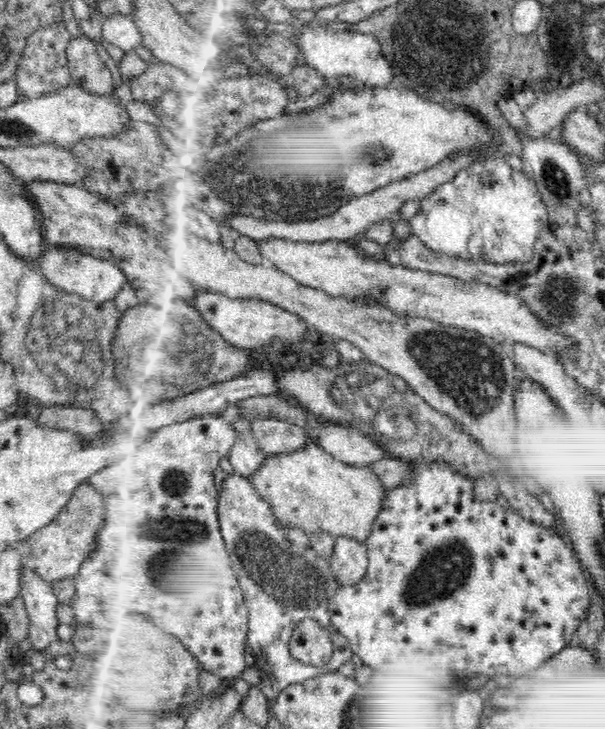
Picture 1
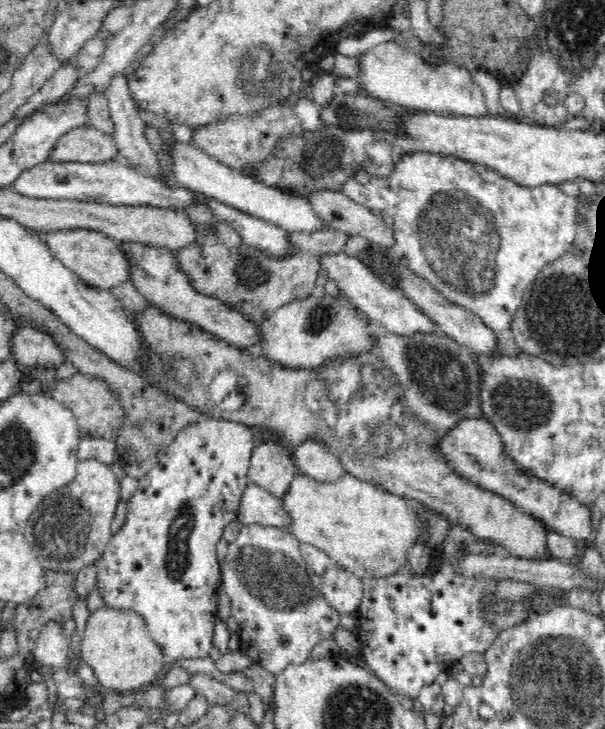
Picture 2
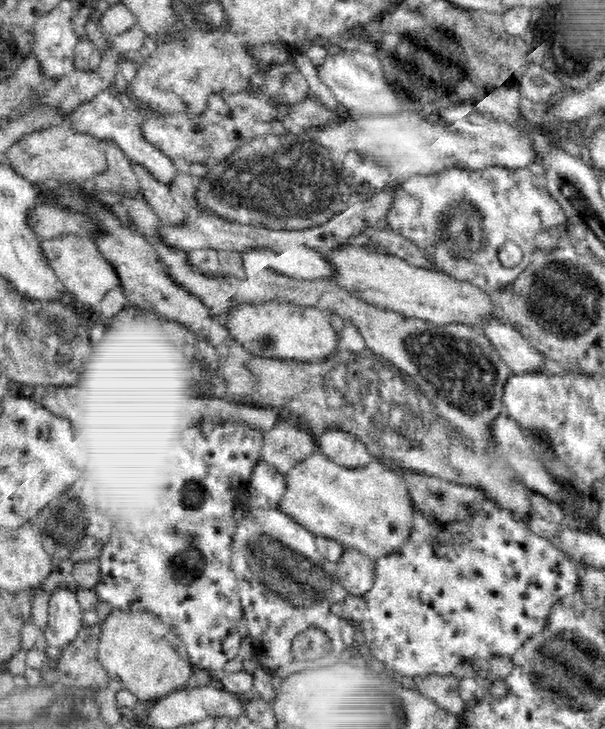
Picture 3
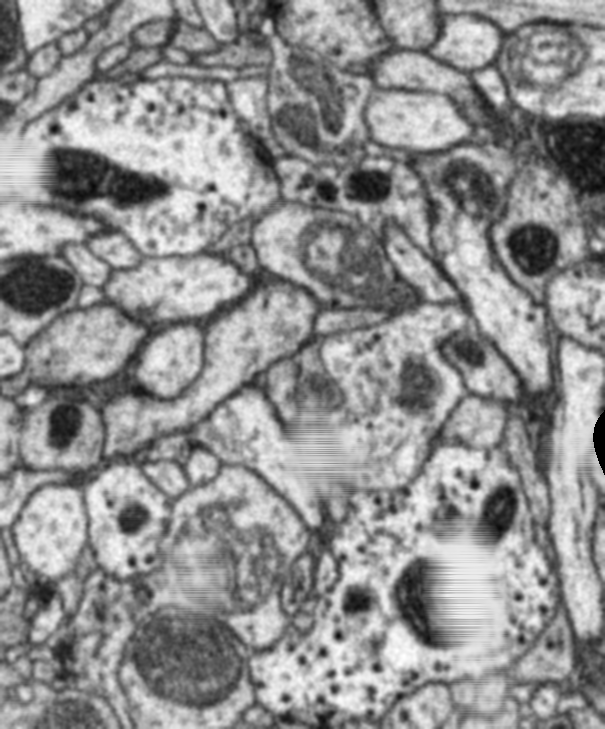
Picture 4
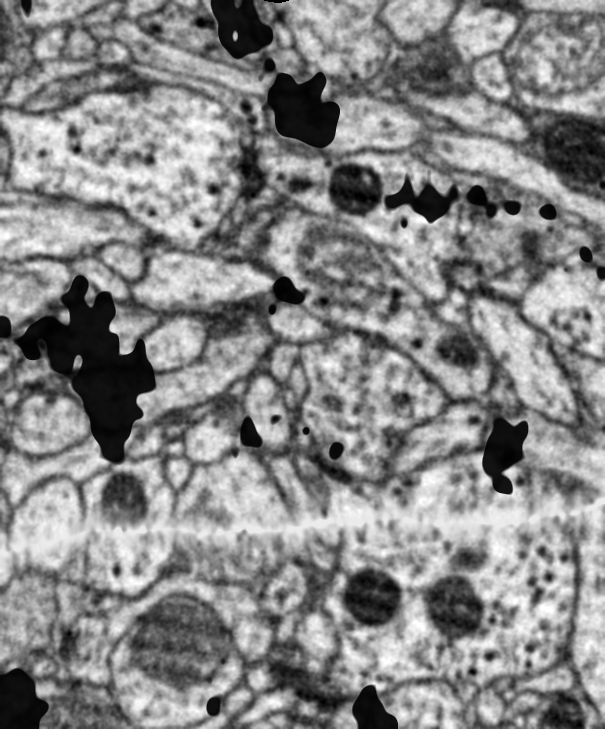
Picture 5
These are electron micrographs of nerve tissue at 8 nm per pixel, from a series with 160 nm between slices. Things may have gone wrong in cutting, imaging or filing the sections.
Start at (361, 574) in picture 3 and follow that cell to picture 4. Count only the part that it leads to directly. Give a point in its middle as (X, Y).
(244, 430)

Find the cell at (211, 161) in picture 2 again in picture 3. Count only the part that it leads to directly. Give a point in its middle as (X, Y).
(106, 116)

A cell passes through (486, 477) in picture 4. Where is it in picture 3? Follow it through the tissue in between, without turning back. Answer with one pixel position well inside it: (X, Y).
(461, 592)

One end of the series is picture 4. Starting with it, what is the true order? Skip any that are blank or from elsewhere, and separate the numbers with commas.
4, 5, 1, 3, 2

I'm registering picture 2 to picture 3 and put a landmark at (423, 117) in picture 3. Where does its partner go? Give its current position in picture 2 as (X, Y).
(439, 110)

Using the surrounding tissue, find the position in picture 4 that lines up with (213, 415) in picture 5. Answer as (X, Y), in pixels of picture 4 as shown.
(225, 426)

